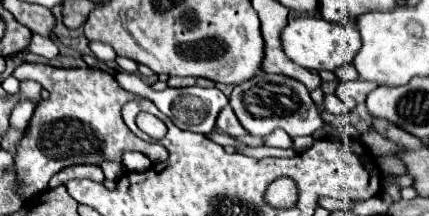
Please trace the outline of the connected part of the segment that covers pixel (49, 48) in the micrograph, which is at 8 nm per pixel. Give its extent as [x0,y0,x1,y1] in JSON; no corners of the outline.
[24,34,58,58]

